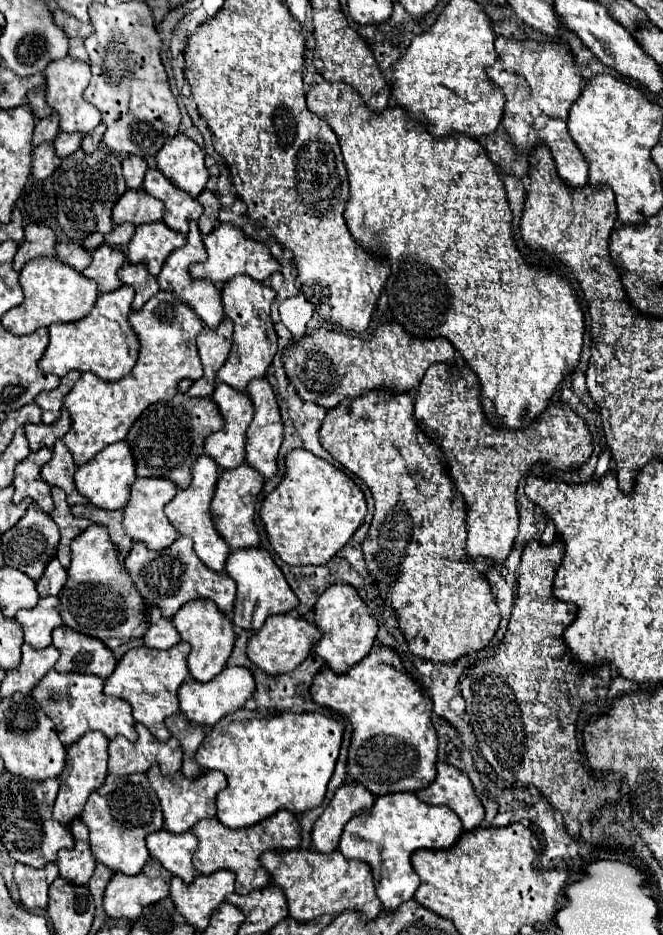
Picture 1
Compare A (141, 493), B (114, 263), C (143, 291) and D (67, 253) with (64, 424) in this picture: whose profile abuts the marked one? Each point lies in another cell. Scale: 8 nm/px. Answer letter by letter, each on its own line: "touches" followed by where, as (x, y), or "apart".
A: apart
B: apart
C: apart
D: apart

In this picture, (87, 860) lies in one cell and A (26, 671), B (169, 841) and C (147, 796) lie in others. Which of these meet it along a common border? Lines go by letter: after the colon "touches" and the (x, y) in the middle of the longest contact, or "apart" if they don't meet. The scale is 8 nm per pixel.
A: apart
B: apart
C: touches (88, 839)

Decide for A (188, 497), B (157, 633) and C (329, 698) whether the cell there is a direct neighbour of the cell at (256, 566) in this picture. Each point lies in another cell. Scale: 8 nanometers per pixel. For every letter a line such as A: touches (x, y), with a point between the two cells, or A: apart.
A: touches (226, 560)
B: apart
C: apart

